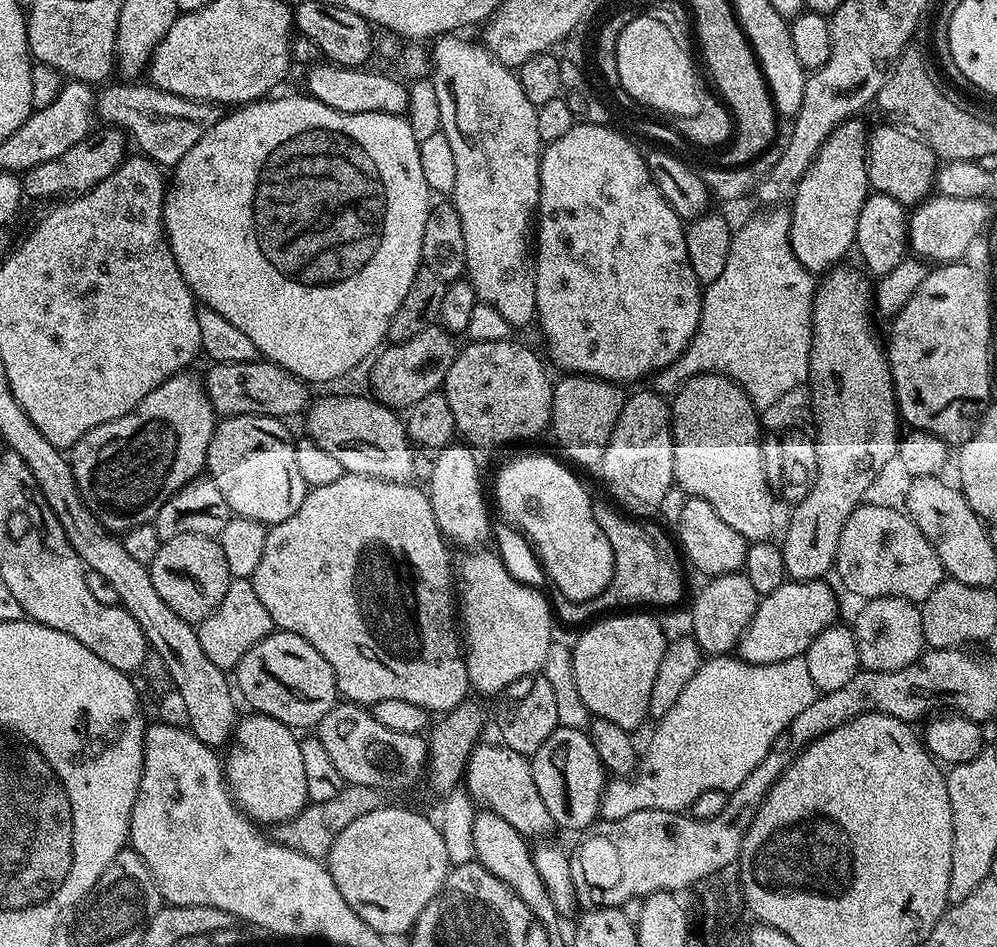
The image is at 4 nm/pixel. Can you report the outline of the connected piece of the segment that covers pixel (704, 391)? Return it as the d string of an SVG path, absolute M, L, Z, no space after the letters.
M703 372L700 376L691 376L685 384L680 385L680 389L671 397L670 411L672 413L672 441L674 442L675 487L680 488L688 498L697 496L706 502L710 502L710 506L714 506L718 518L722 518L722 522L728 523L733 530L738 530L738 534L742 534L742 538L746 538L749 542L769 539L773 535L771 532L776 528L777 497L774 495L774 489L767 484L765 467L762 462L760 420L756 417L759 416L758 409L750 402L750 398L733 380L729 380L728 377L719 376L716 372Z

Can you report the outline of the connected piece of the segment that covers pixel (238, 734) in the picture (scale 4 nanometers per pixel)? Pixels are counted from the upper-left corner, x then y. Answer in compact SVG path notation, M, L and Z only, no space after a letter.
M248 714L232 733L223 753L224 779L237 804L261 826L292 820L309 803L302 775L302 750L297 733L269 716Z

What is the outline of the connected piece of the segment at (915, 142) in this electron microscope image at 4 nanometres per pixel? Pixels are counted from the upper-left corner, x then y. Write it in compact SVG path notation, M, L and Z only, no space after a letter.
M884 122L881 128L871 129L868 138L868 183L872 192L886 194L905 206L915 206L921 200L927 200L933 191L937 167L936 153L919 136L888 122Z

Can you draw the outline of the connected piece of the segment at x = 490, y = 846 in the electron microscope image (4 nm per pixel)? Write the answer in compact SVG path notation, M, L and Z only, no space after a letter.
M491 810L477 811L473 818L473 842L478 863L490 870L490 874L494 874L496 878L502 878L502 882L506 882L506 886L510 886L510 890L514 890L514 894L518 894L518 898L526 902L537 921L548 926L561 923L560 911L554 906L554 902L550 902L550 894L546 894L542 878L534 866L529 841L518 830L514 830L514 826L506 822L506 818Z

